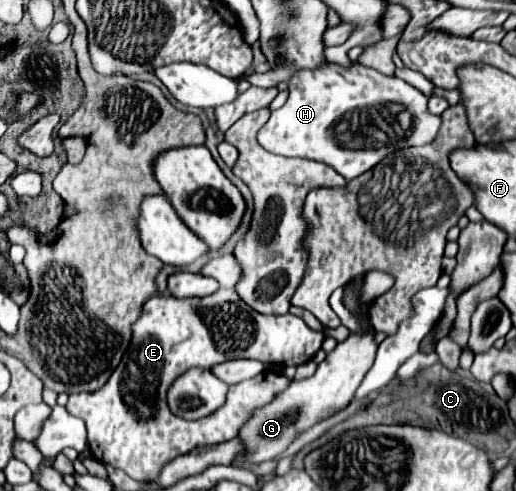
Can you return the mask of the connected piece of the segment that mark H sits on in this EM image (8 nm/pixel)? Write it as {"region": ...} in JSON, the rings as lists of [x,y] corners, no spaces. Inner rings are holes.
{"region":[[[328,64],[318,70],[302,70],[288,84],[290,96],[286,104],[272,112],[270,120],[258,134],[258,142],[272,154],[324,162],[332,166],[338,174],[342,174],[346,180],[364,174],[396,150],[430,144],[440,130],[440,116],[428,112],[428,98],[420,90],[396,76],[384,76],[372,68],[364,68],[362,64],[354,64],[352,68]],[[402,110],[408,110],[408,122],[406,118],[404,122],[400,120]]]}

